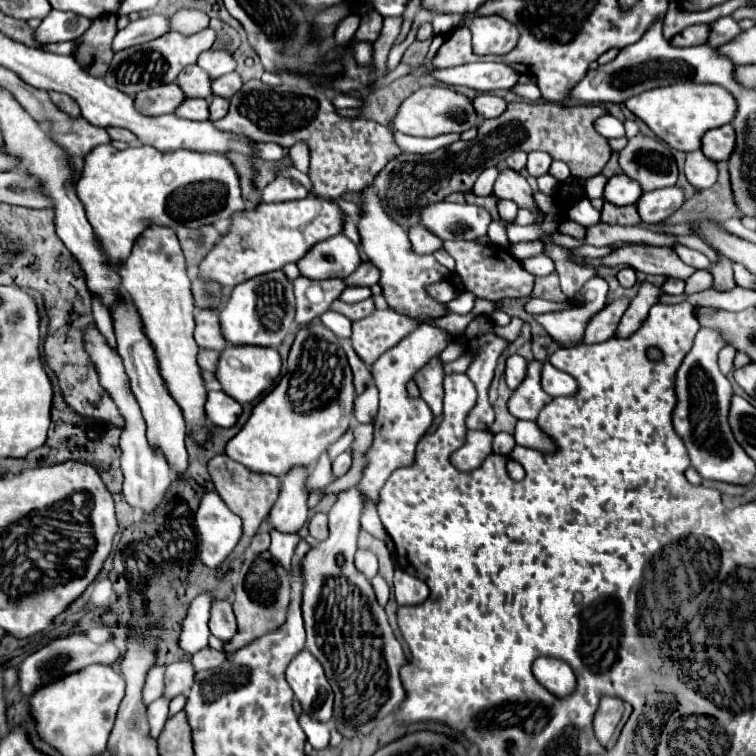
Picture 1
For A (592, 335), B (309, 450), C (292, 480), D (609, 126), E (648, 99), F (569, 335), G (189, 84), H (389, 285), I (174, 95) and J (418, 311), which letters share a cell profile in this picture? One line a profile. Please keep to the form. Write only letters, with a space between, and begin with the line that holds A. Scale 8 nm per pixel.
A
B
C
D
E
F
G
H J
I

